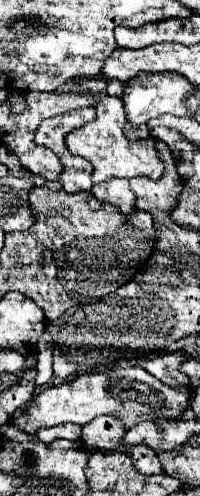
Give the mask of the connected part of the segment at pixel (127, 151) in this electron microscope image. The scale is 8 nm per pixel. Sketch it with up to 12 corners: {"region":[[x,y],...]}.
{"region":[[118,97],[68,133],[72,155],[88,159],[92,181],[160,179],[156,139],[128,141]]}

